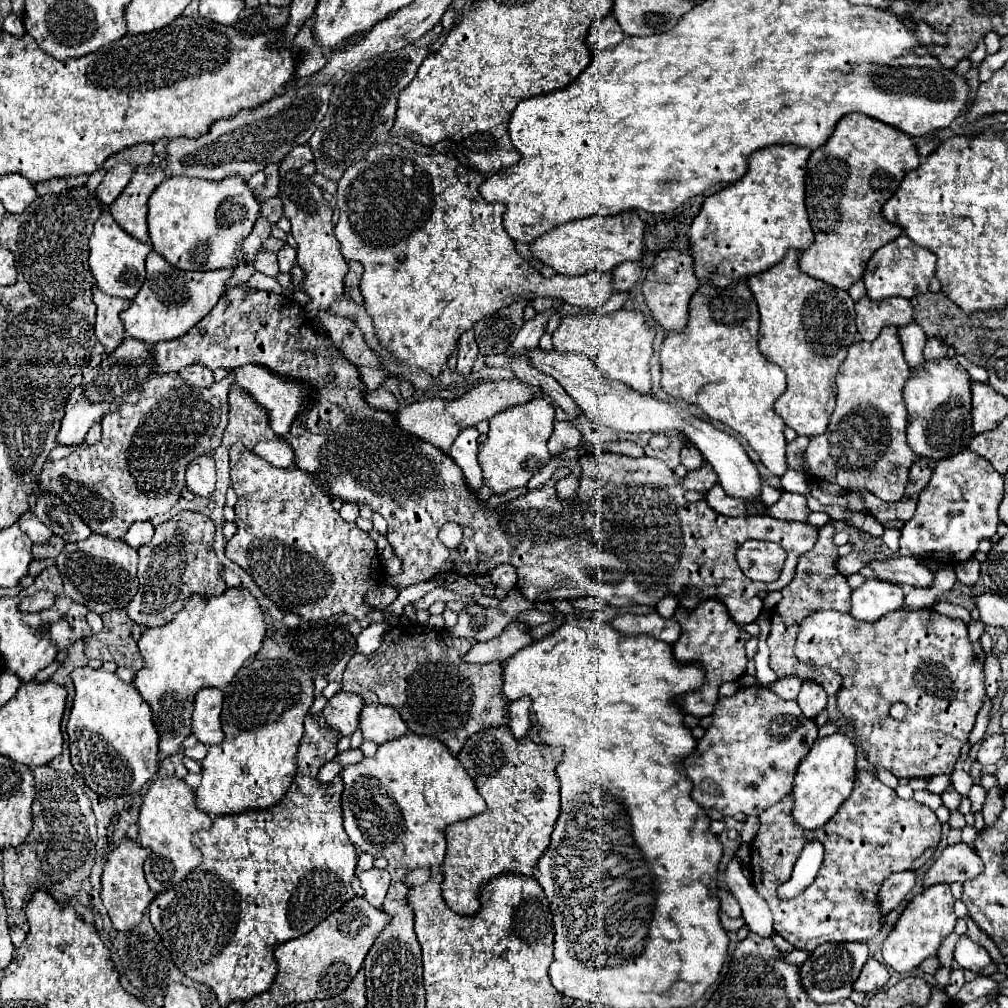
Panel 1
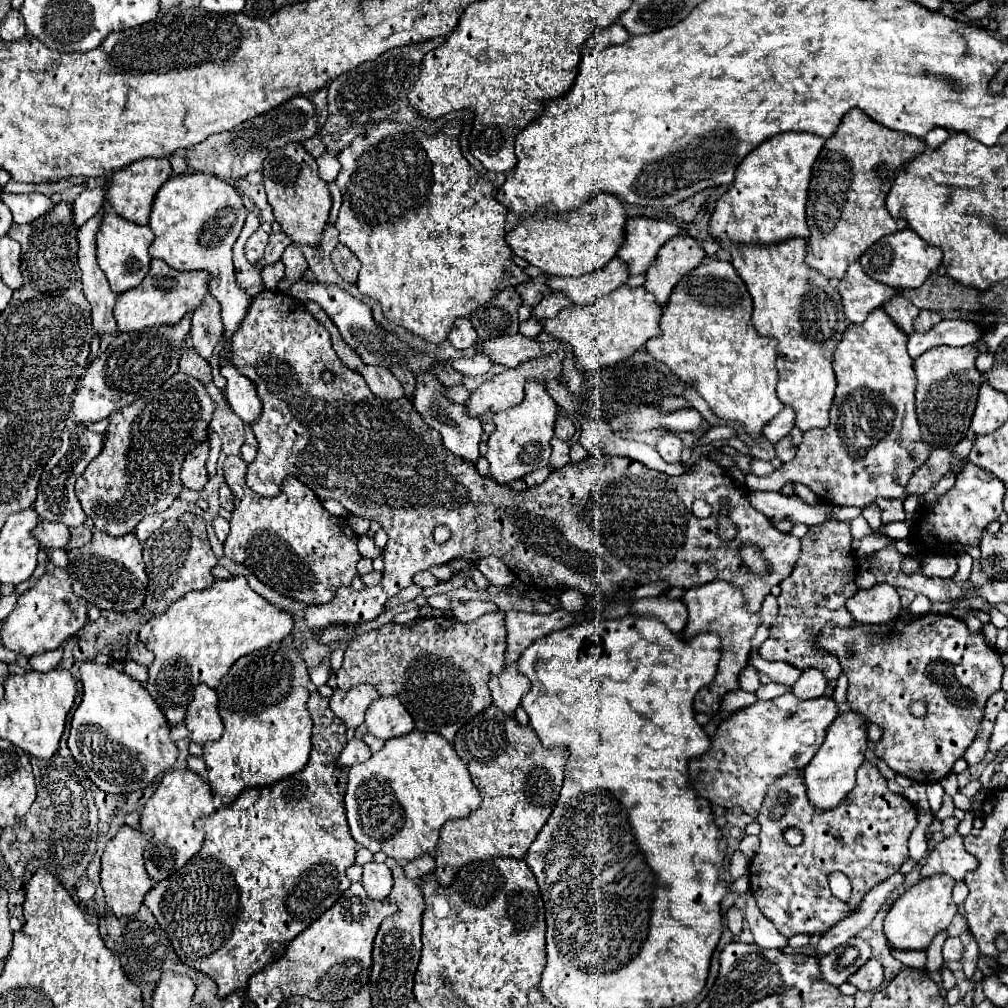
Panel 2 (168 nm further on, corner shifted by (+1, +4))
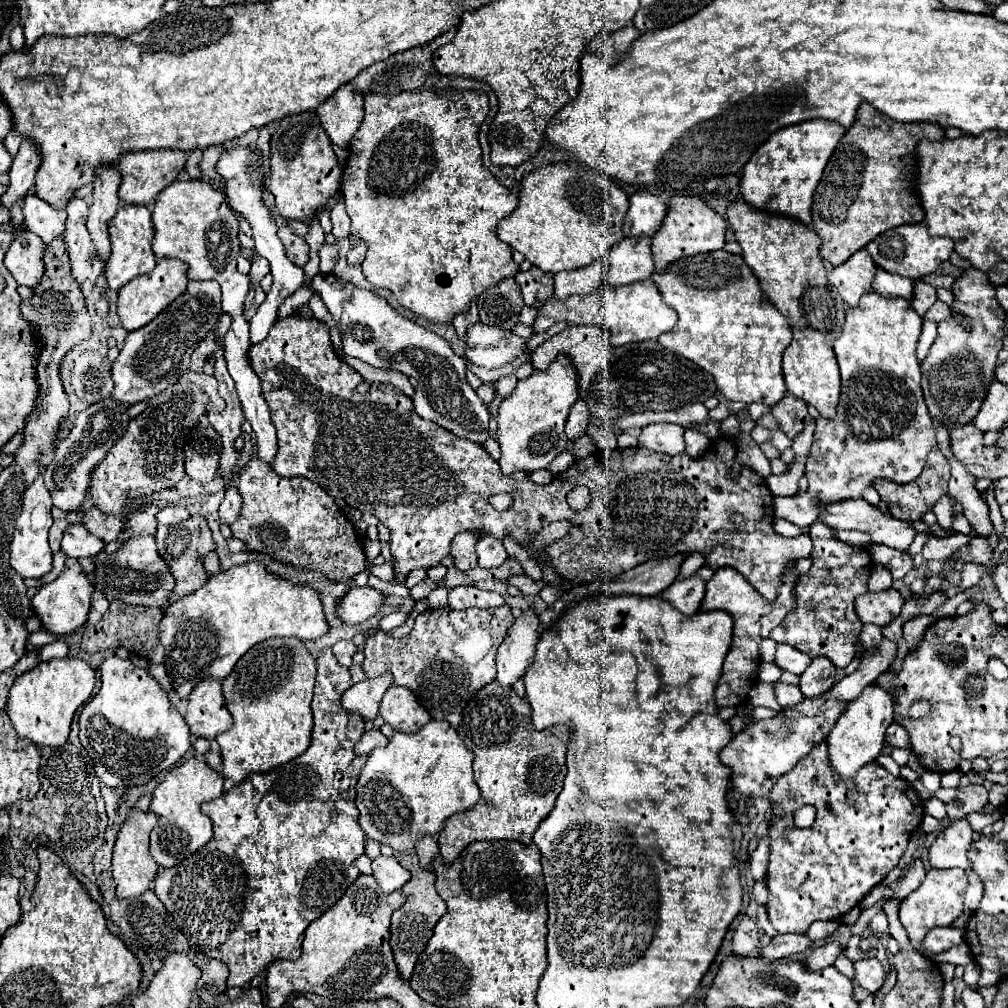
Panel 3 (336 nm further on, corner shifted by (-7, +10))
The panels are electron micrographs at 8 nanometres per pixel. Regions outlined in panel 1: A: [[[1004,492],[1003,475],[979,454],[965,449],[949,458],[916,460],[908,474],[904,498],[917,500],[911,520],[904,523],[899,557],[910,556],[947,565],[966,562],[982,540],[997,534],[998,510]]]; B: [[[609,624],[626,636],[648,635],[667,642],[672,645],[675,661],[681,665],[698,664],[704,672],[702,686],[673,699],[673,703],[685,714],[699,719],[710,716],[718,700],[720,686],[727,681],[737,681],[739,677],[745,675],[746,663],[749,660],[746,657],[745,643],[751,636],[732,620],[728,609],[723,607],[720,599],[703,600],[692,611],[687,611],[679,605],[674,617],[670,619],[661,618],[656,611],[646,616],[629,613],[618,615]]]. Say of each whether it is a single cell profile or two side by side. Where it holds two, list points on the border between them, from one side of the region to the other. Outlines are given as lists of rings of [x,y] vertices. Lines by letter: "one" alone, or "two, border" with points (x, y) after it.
A: two, border (936, 461), (929, 479), (920, 490), (917, 499)
B: two, border (673, 617), (680, 627), (680, 634), (672, 645)

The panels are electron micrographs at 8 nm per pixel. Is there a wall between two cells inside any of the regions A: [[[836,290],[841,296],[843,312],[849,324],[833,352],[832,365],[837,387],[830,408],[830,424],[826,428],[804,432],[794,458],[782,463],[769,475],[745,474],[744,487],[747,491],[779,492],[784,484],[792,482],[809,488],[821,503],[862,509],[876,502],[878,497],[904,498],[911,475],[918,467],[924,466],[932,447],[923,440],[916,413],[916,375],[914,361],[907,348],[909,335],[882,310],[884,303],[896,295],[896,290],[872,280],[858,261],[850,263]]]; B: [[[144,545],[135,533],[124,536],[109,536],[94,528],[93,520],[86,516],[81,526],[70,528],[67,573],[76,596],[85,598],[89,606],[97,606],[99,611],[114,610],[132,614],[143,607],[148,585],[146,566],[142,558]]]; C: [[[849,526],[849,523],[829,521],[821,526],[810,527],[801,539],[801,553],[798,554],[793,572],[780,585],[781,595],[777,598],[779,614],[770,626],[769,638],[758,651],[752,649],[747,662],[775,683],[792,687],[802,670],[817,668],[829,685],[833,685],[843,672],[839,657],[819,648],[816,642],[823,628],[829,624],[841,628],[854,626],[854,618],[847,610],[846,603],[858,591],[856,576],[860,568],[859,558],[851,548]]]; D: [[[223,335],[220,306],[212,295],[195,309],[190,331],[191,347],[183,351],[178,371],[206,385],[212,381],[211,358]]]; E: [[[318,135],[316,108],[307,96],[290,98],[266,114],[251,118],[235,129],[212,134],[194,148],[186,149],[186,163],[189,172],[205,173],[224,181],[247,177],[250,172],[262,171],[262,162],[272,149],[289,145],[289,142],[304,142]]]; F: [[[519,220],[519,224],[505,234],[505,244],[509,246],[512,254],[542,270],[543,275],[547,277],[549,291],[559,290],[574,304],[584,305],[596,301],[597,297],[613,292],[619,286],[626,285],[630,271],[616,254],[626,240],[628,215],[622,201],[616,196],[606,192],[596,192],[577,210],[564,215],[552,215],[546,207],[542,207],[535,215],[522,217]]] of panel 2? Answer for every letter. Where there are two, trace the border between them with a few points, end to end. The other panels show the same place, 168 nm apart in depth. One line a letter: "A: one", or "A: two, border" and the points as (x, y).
A: two, border (881, 309), (875, 308), (859, 324), (849, 323)
B: two, border (83, 525), (90, 531), (92, 536), (81, 547), (67, 550)
C: two, border (758, 650), (758, 653), (765, 659), (789, 661), (801, 671)
D: two, border (191, 345), (200, 355), (208, 364)
E: one
F: two, border (615, 254), (605, 265), (581, 275), (551, 275), (547, 277)

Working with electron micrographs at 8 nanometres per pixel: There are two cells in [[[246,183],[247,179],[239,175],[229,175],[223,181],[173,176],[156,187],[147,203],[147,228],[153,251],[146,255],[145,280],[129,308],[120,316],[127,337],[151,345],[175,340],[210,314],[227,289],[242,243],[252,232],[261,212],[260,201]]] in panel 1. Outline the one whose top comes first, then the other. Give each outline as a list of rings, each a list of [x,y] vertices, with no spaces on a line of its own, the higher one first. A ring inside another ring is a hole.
[[[229,175],[223,181],[173,176],[167,177],[156,187],[147,203],[147,228],[153,252],[160,254],[171,265],[185,271],[211,271],[235,269],[239,250],[261,212],[261,203],[248,186],[247,179]]]
[[[153,251],[146,255],[145,270],[145,280],[138,295],[131,300],[129,308],[124,310],[120,319],[127,337],[151,345],[181,338],[197,326],[216,306],[227,289],[228,280],[234,274],[232,268],[211,271],[179,270]]]

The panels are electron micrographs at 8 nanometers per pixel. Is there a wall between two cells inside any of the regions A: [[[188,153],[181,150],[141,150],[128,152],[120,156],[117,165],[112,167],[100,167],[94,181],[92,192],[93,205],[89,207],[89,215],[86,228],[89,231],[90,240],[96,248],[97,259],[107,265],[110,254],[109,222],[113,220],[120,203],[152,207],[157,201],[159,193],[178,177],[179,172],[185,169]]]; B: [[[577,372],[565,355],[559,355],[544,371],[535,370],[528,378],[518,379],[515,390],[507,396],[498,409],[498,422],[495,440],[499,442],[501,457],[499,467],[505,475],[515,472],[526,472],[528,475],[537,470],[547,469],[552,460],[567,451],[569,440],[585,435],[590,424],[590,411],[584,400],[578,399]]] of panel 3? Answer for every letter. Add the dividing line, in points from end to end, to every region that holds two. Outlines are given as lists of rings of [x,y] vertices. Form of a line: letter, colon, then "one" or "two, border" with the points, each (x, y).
A: two, border (117, 165), (116, 167), (121, 176), (117, 195), (122, 202)
B: two, border (577, 398), (570, 406), (563, 429), (564, 434), (569, 439)

